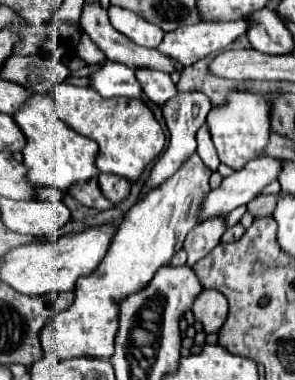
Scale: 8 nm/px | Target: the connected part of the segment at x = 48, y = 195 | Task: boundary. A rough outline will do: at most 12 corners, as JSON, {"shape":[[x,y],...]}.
{"shape":[[49,187],[38,188],[38,199],[62,201],[64,193]]}

